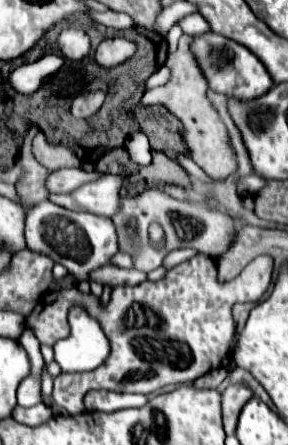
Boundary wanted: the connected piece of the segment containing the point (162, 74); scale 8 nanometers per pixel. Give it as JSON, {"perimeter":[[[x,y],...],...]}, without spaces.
{"perimeter":[[[162,66],[145,82],[146,90],[152,89],[152,87],[164,85],[169,81],[170,75],[169,69],[166,66]]]}

